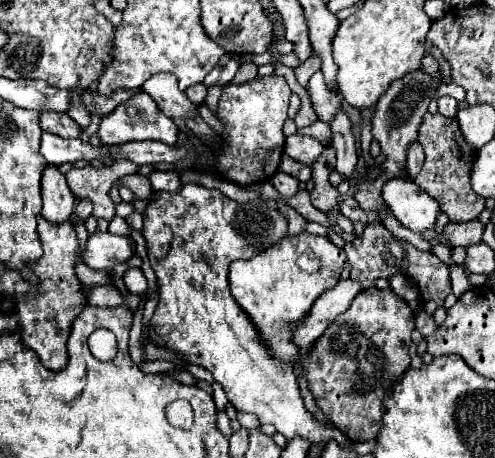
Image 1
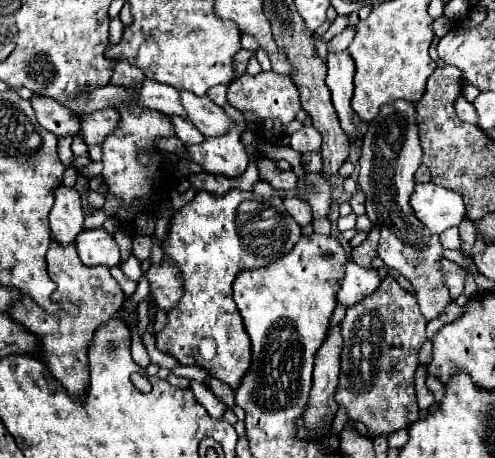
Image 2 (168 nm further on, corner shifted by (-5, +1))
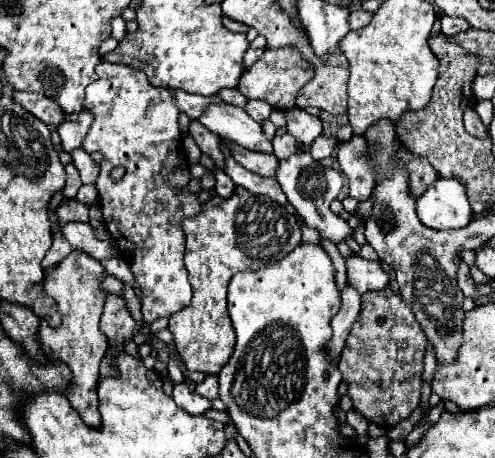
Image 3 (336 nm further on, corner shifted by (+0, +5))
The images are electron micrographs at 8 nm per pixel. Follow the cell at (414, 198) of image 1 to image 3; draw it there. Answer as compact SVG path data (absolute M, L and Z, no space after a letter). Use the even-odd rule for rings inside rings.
M442 177L416 201L416 211L420 221L436 231L466 227L474 217L464 187Z

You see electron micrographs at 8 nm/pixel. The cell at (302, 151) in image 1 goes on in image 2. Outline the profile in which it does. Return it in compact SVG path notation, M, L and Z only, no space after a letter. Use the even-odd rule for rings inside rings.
M303 127L301 131L289 135L289 139L291 139L289 145L299 153L313 153L319 151L321 147L321 135L315 127Z

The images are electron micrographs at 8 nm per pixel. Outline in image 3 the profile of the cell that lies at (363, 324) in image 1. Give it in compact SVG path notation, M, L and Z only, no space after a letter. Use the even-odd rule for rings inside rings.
M390 287L364 293L360 317L352 325L338 361L338 369L348 381L348 395L354 401L354 409L380 427L388 425L388 429L406 419L420 405L426 345L424 331L398 293Z

